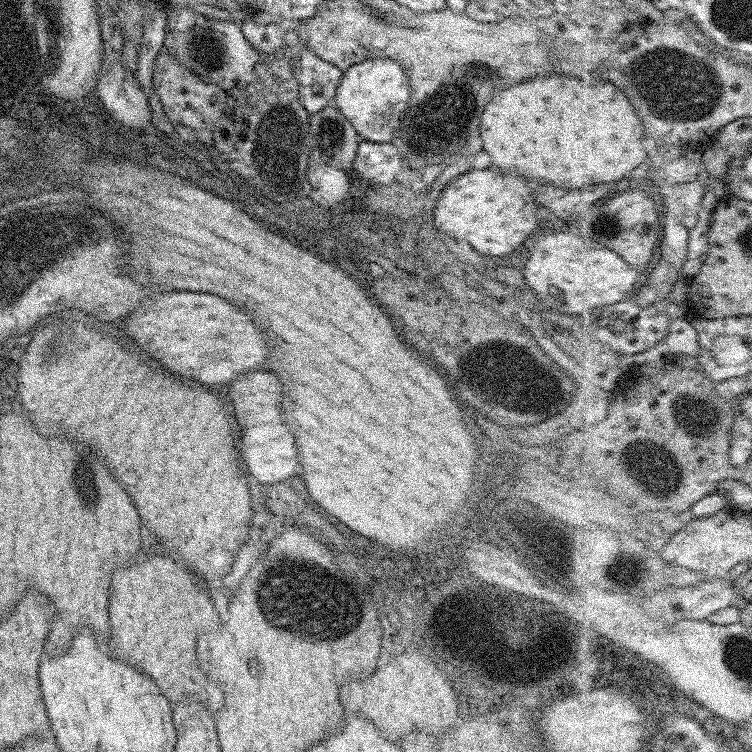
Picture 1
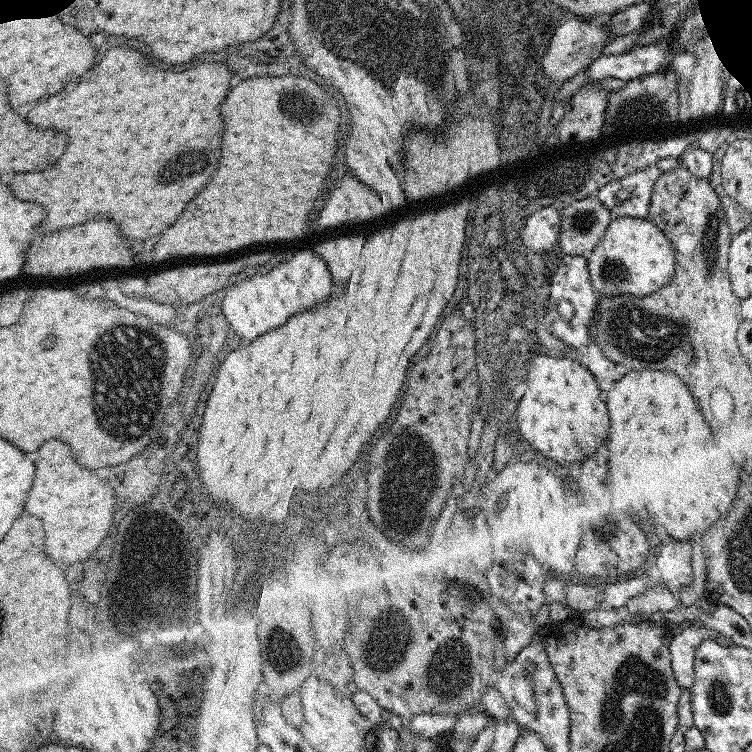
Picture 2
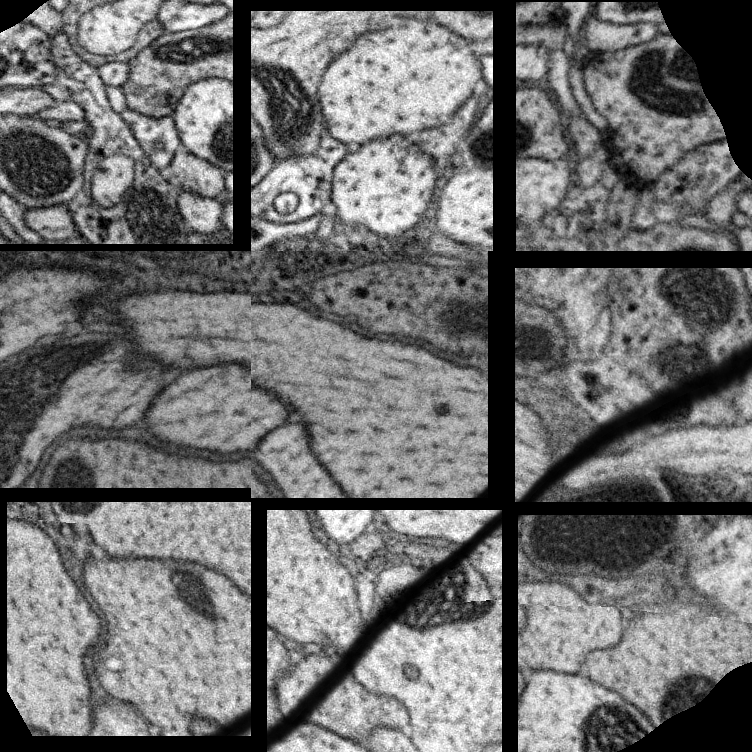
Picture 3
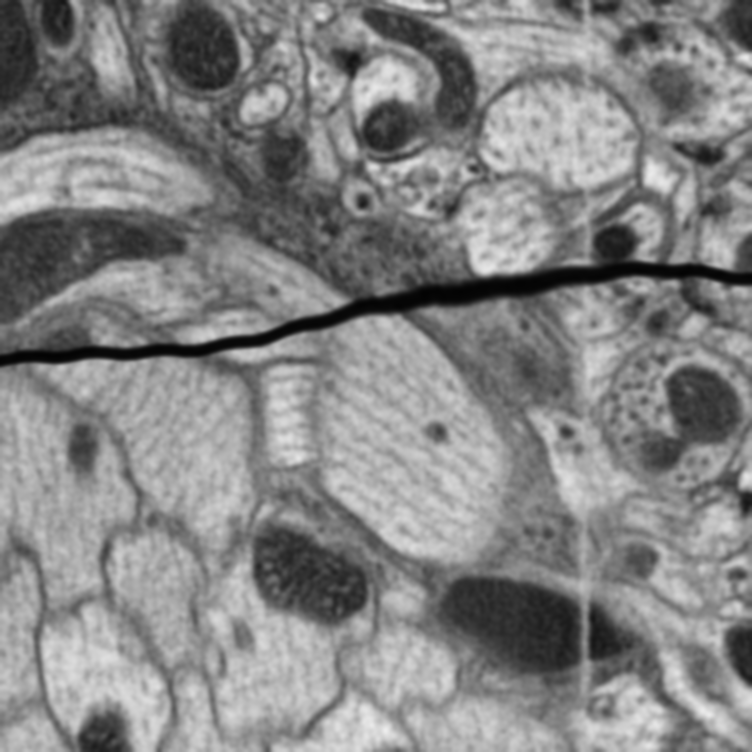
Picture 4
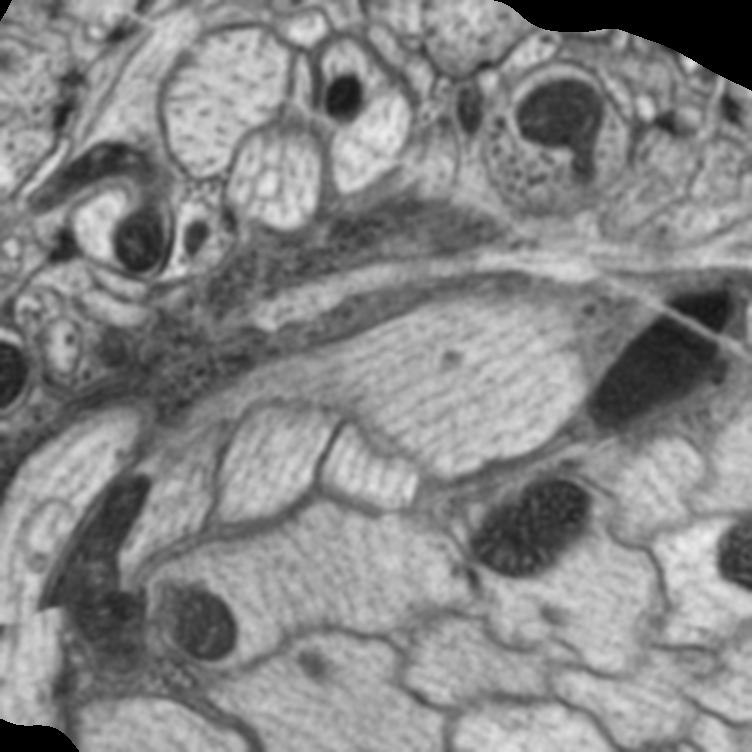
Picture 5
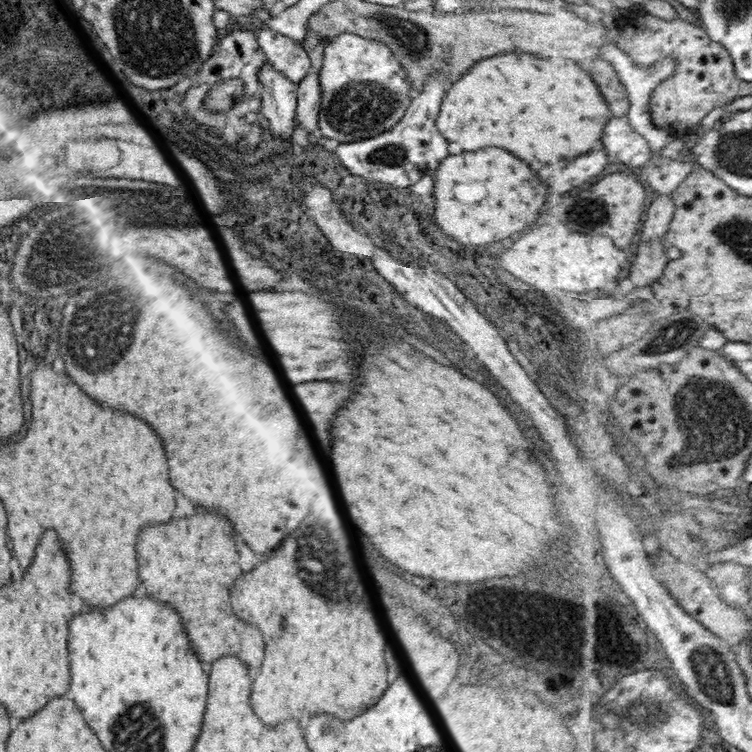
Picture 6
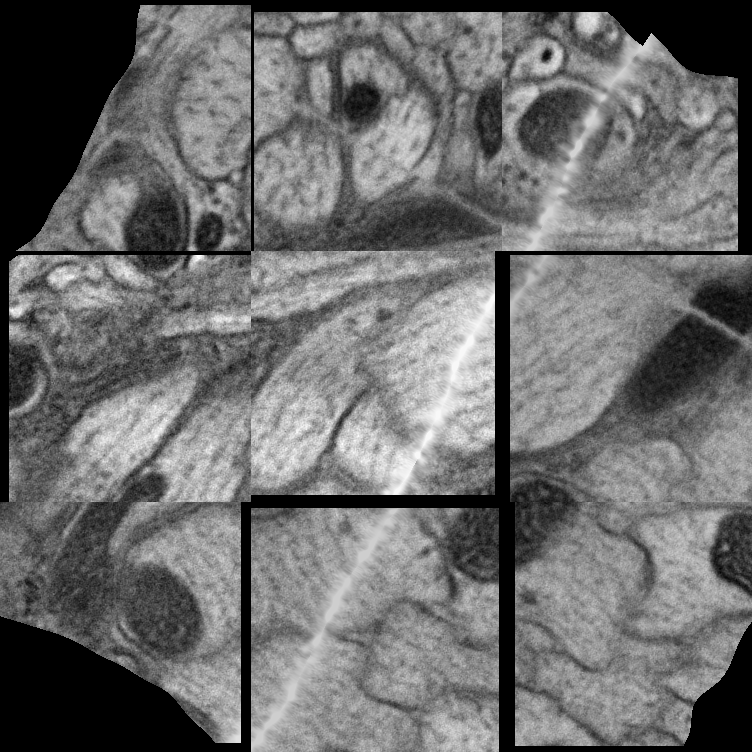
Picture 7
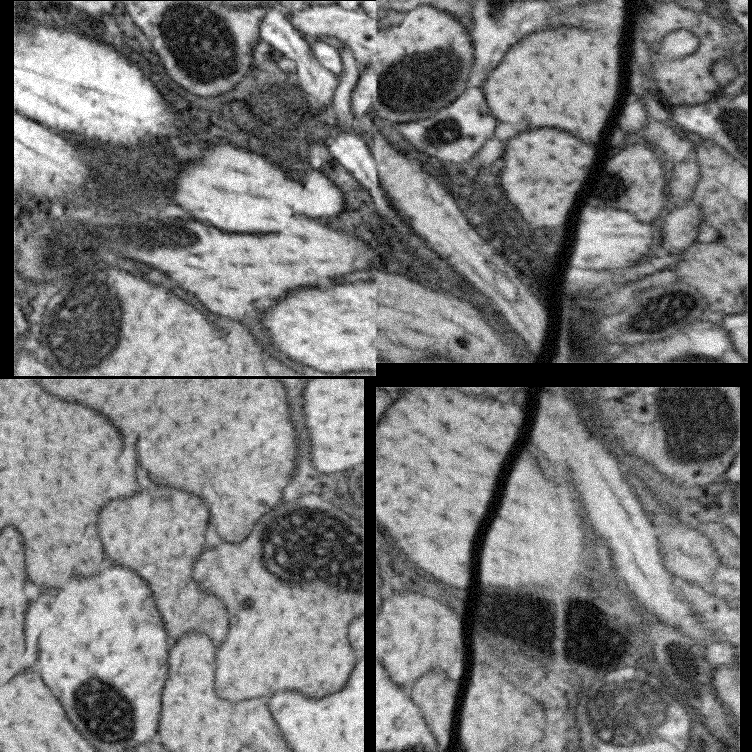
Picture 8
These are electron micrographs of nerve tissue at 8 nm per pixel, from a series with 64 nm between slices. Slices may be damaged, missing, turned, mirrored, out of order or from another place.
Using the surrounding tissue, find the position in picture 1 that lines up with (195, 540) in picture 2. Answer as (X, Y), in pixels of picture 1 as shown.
(473, 579)

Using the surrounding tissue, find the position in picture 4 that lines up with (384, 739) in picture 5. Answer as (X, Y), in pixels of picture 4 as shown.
(51, 542)

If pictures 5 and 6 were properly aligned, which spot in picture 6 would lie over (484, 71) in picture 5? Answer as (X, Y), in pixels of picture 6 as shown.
(711, 330)

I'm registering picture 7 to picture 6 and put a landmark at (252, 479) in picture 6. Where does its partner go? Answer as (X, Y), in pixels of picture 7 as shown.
(382, 572)

